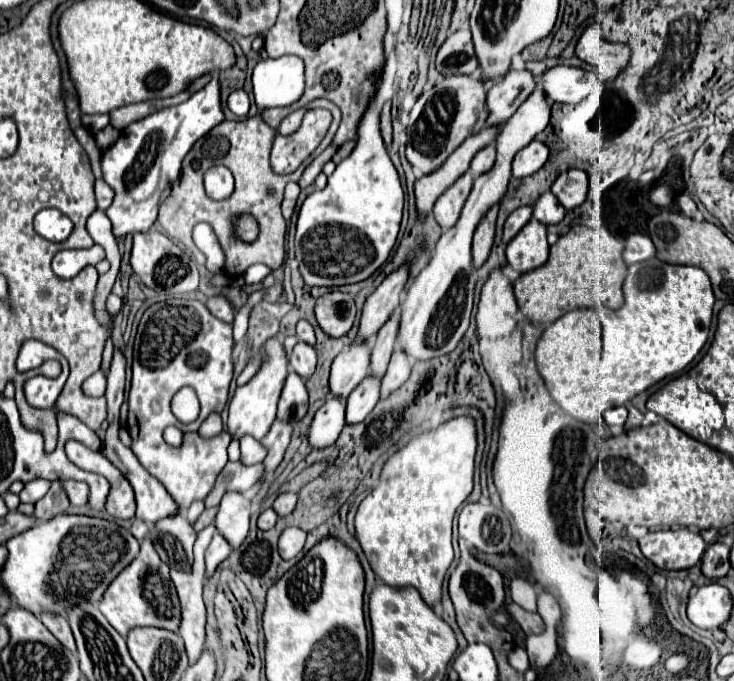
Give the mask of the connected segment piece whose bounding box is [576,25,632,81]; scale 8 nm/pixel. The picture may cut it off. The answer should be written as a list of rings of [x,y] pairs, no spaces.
[[[594,25],[588,27],[578,45],[576,45],[576,55],[596,67],[596,75],[600,81],[614,81],[618,77],[620,69],[628,67],[628,57],[630,57],[628,45],[604,41],[604,35],[598,31],[594,33]]]

